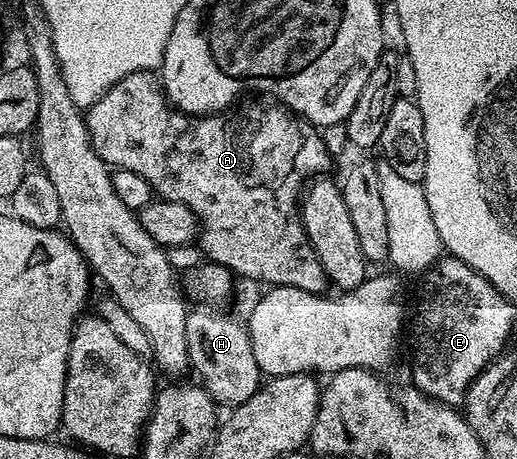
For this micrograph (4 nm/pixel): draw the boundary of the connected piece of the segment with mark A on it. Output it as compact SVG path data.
M153 72L133 73L120 83L116 83L111 89L108 89L96 103L92 103L90 108L85 110L86 127L92 147L101 161L114 169L123 169L124 171L136 171L136 175L148 179L148 183L154 188L155 194L161 200L175 201L182 203L190 208L192 215L197 221L197 228L200 232L197 234L197 244L202 244L202 249L207 253L209 260L216 265L223 265L229 269L231 274L247 277L250 281L267 281L267 286L287 285L296 287L300 291L308 291L319 295L325 294L328 289L326 272L324 267L320 267L320 259L308 239L306 229L302 225L302 215L300 212L300 198L304 192L304 183L317 178L330 165L330 153L326 150L326 145L322 142L322 137L317 128L299 117L297 113L290 112L285 105L281 103L266 103L270 105L254 105L251 109L238 109L233 111L223 111L213 115L191 115L189 113L180 113L166 99L166 93L162 90L161 80Z

